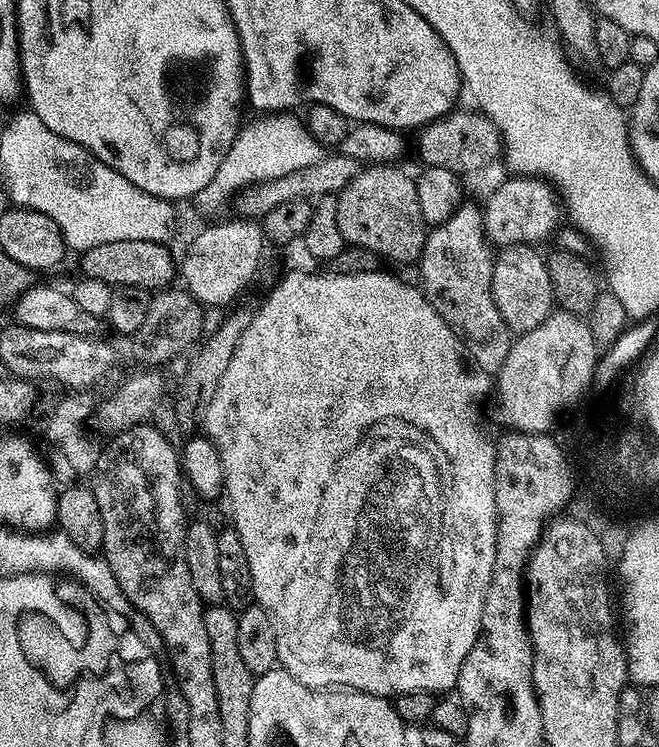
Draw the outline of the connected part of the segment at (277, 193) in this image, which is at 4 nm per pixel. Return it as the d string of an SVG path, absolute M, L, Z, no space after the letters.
M341 150L331 154L321 155L318 162L306 166L302 170L294 170L294 174L286 174L282 178L264 180L260 184L252 184L235 197L234 205L241 217L263 218L274 210L274 206L282 206L286 202L307 200L315 202L326 196L336 196L350 182L354 182L356 175L362 170L362 164L352 157L348 157Z

